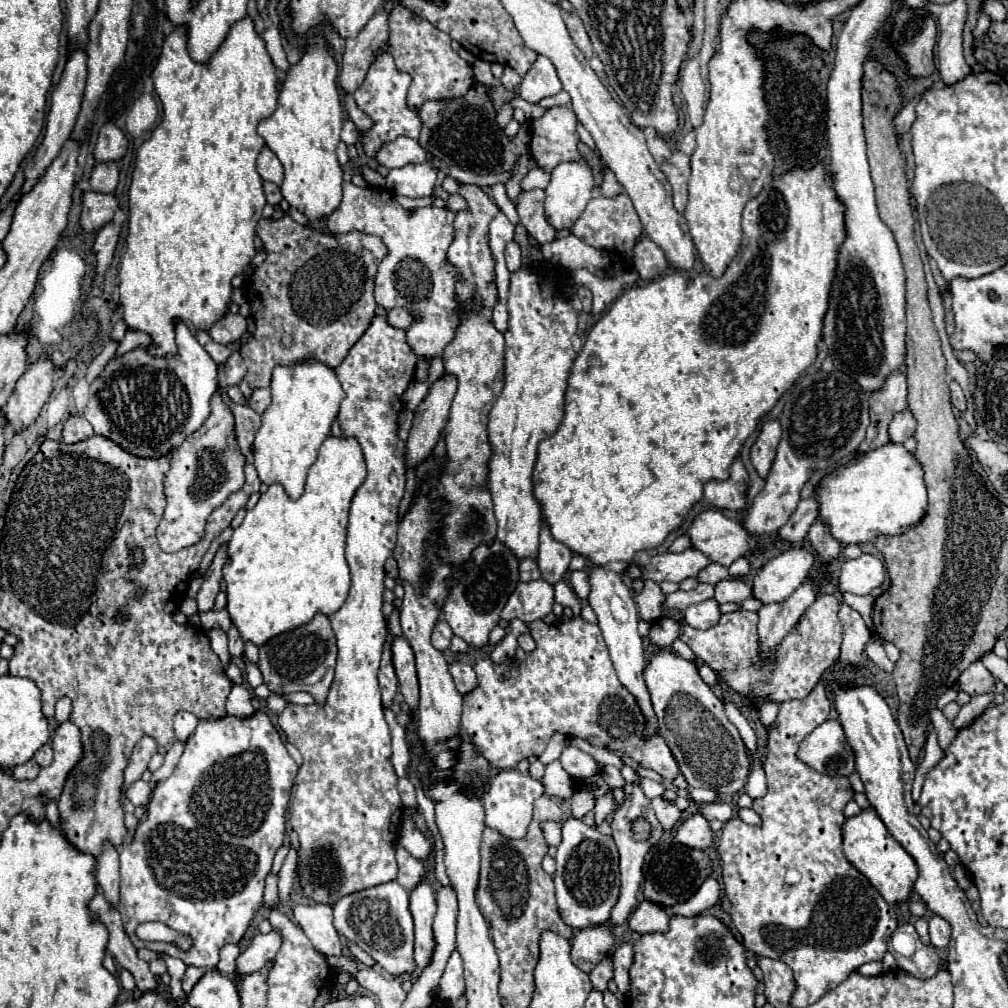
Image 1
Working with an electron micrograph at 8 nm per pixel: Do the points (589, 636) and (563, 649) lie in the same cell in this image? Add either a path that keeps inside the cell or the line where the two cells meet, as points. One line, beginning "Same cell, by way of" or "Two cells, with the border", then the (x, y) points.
Same cell, by way of (582, 651)

